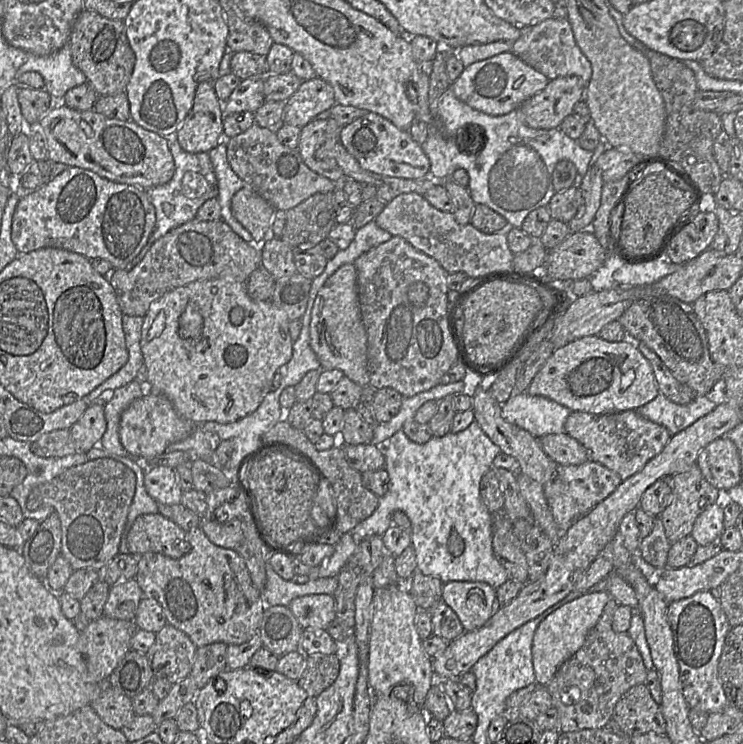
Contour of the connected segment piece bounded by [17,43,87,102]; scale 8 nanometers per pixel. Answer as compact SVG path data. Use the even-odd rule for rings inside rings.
M69 43L50 55L28 54L27 60L17 70L17 76L31 71L43 77L44 89L54 102L61 102L69 89L87 82L85 75L72 62Z

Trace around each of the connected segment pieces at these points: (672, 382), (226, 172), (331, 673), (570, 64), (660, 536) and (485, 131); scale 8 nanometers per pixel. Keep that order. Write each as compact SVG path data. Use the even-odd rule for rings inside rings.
M636 343L636 346L650 363L661 394L680 405L691 402L697 396L689 386L678 381L672 375L653 350L643 343Z
M222 139L219 144L209 152L213 164L216 179L218 181L218 200L221 206L221 219L245 241L252 242L251 233L233 216L231 201L233 195L245 186L249 186L241 179L230 166L227 159L226 139Z
M339 654L306 656L304 671L297 682L310 696L317 698L335 682L339 672Z
M551 17L535 26L523 28L511 52L549 80L564 76L578 76L588 84L592 76L591 64L577 45L567 17L563 19Z
M655 517L652 531L640 542L638 554L656 570L661 571L666 568L670 546L662 522L659 517Z
M450 87L439 101L437 117L431 124L428 137L421 147L430 160L431 178L446 180L452 178L455 170L463 168L469 175L467 188L474 203L487 205L502 215L510 227L520 229L526 216L541 206L547 206L556 193L552 183L555 165L560 160L569 160L575 165L577 173L584 177L593 155L592 151L581 148L577 141L568 137L559 128L531 128L522 121L519 109L498 116L483 113L459 100Z

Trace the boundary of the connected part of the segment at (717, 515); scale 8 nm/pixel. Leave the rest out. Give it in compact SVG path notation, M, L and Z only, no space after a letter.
M715 502L698 515L694 522L691 536L698 546L705 546L719 538L724 529L722 504Z

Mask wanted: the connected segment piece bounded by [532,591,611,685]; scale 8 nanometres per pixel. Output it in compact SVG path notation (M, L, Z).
M607 591L585 593L551 613L539 624L532 644L532 661L537 683L547 685L560 666L580 649L610 599Z

